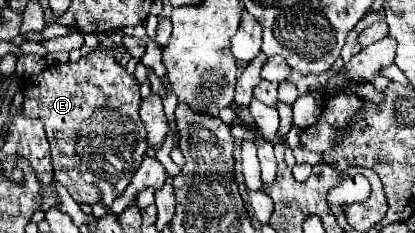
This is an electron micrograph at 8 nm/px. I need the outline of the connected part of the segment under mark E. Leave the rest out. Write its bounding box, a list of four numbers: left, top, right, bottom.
[24,48,148,210]

